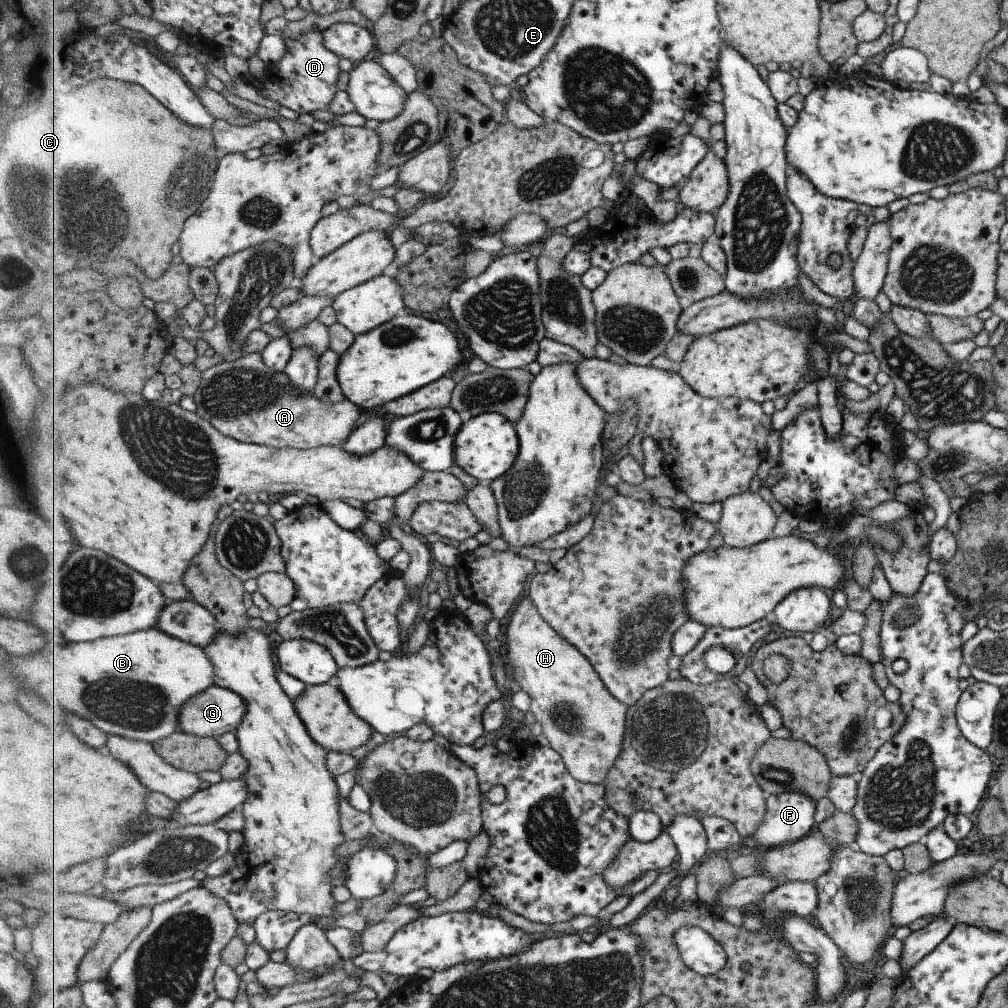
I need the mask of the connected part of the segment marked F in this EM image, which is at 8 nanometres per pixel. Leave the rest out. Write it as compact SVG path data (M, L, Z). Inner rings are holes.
M803 792L773 794L768 796L765 818L752 838L757 840L758 849L777 848L777 846L797 842L812 834L811 826L813 826L813 800L807 794Z

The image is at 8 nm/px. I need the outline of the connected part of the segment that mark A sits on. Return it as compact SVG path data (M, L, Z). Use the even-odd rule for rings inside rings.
M253 353L237 360L223 361L209 367L204 371L199 390L193 398L197 405L196 413L201 418L206 418L207 422L212 422L219 432L244 443L253 443L279 450L345 446L351 434L359 428L355 422L363 414L360 412L361 408L348 398L345 398L343 402L337 402L337 404L323 402L317 398L315 391L307 392L303 396L301 390L297 390L293 386L287 372L275 372L273 368L267 366L262 354Z

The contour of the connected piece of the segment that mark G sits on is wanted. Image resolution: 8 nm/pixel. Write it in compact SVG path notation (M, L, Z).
M219 685L209 686L201 694L195 694L195 698L191 698L181 708L179 730L191 736L219 738L227 732L237 733L237 728L243 722L247 712L249 712L249 708L247 708L247 702L241 694Z

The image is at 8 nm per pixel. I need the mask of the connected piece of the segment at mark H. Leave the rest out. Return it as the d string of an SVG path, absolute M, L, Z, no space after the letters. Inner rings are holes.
M529 594L521 598L507 620L509 622L505 628L509 648L507 655L511 667L511 670L508 670L509 680L531 696L531 711L535 721L542 725L542 734L548 739L550 746L562 754L567 770L576 779L585 783L605 784L609 770L615 766L615 762L618 762L623 752L629 707L611 694L593 664L589 662L589 658L567 638L563 638L539 614Z

